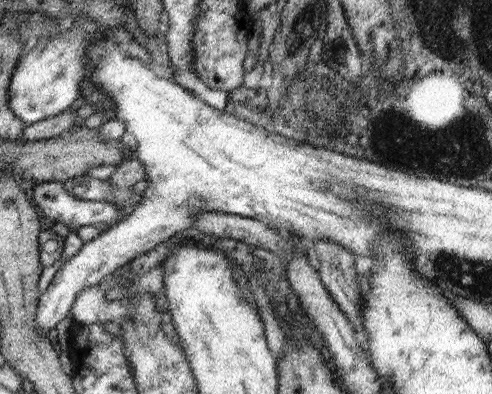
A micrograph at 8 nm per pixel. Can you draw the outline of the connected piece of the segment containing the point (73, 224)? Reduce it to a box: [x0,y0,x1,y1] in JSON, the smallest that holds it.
[32,182,126,231]

